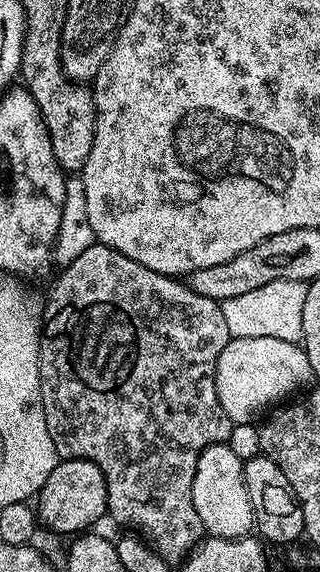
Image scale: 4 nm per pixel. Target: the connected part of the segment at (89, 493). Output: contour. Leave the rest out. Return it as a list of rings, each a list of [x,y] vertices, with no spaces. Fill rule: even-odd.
[[[59,459],[56,470],[41,481],[36,492],[36,513],[41,527],[51,528],[54,532],[70,532],[82,534],[95,527],[101,516],[107,515],[106,503],[108,490],[104,482],[104,474],[100,474],[100,466],[87,460]]]

